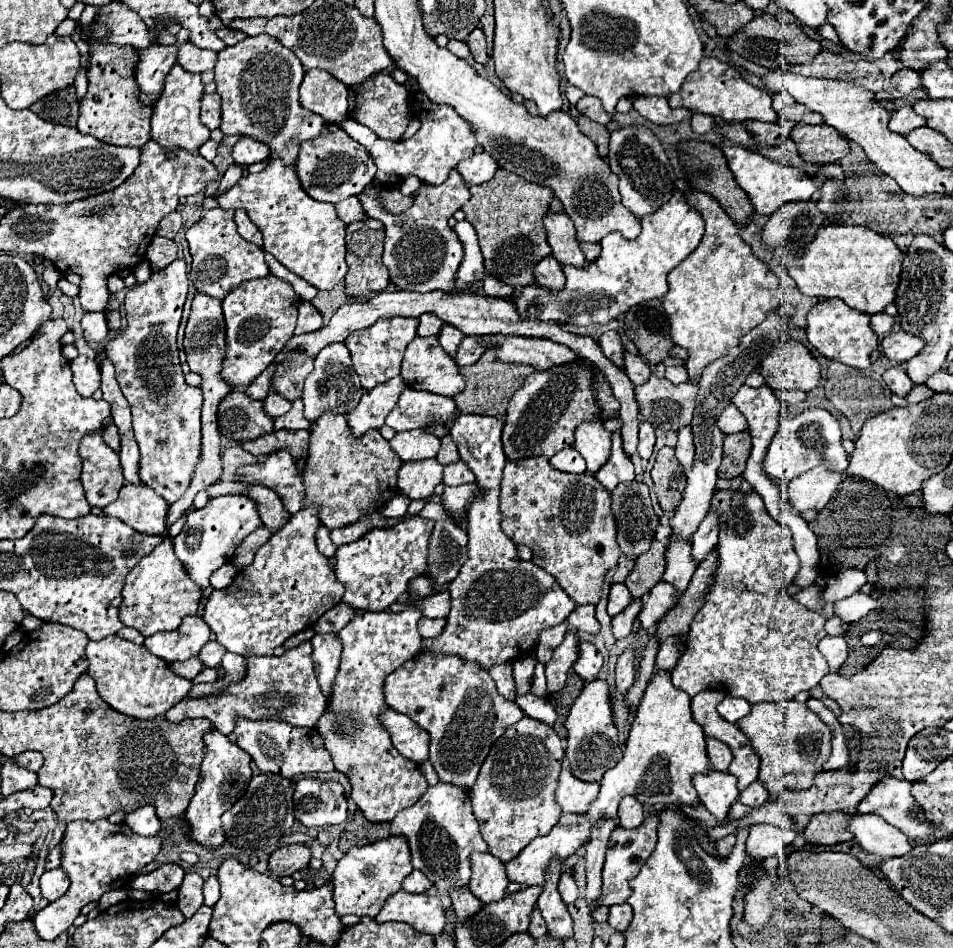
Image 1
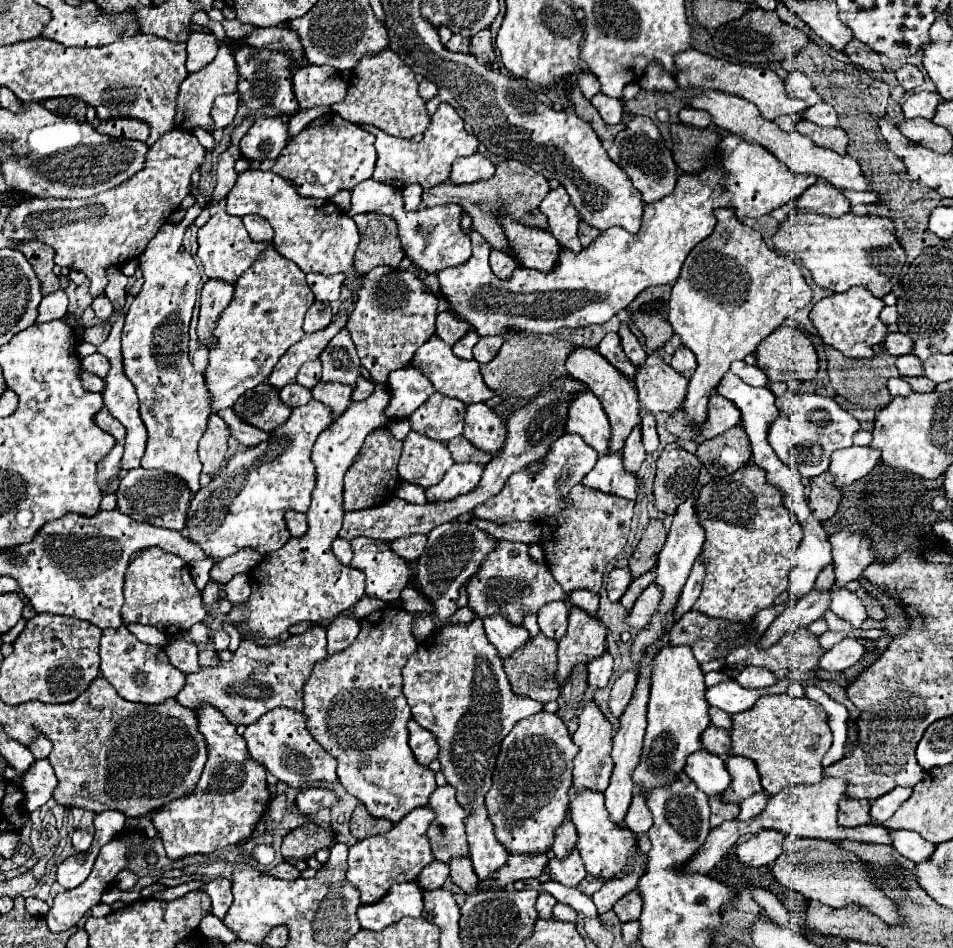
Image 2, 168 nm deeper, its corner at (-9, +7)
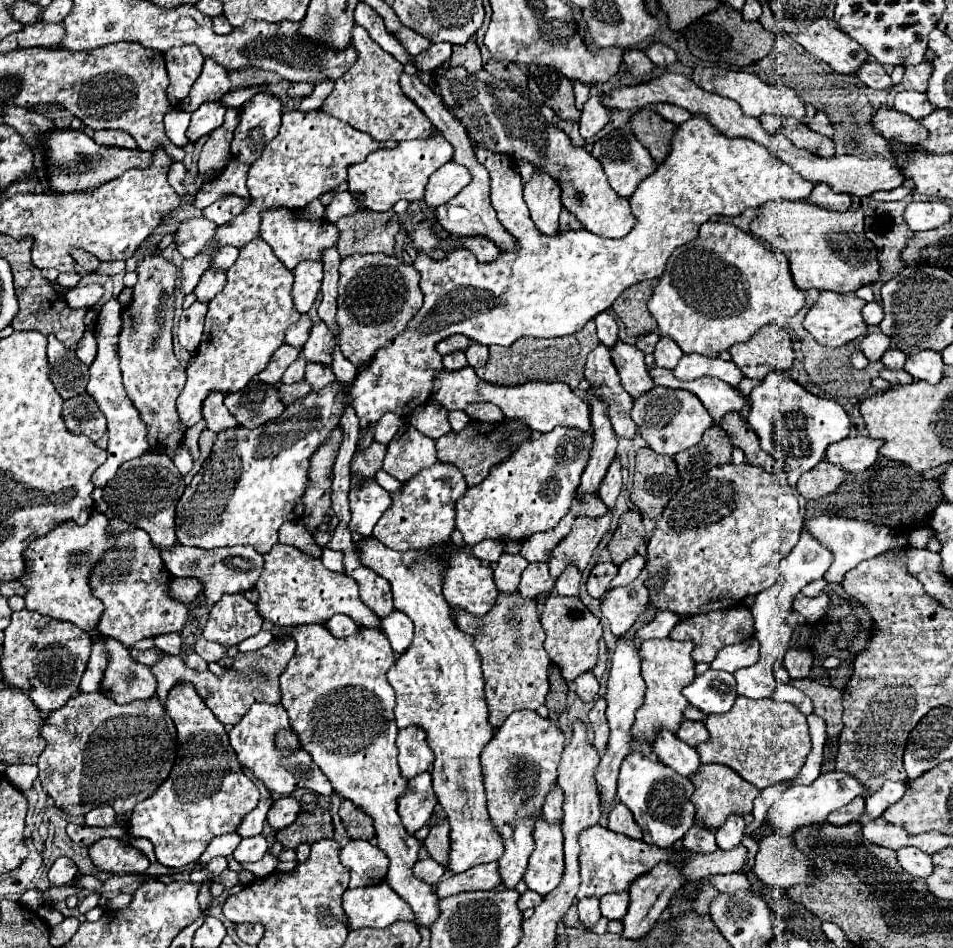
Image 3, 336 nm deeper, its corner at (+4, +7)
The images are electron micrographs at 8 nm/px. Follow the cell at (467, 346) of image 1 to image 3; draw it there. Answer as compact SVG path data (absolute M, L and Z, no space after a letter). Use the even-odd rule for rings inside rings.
M471 343L471 345L467 347L465 355L467 355L469 365L475 367L475 369L481 367L481 365L485 365L485 363L487 363L487 357L489 357L487 347L485 347L485 345L479 345L479 343Z

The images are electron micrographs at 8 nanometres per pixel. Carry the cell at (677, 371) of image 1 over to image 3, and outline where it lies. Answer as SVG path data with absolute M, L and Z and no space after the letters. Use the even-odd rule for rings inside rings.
M661 337L655 351L655 365L657 367L665 367L665 369L675 369L675 365L679 363L679 359L683 357L683 351L677 347L677 343L673 339Z

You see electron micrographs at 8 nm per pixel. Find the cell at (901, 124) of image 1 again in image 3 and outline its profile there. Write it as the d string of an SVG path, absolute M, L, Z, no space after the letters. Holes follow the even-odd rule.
M901 91L895 95L895 111L899 113L905 113L905 115L911 115L913 119L923 119L927 117L935 107L929 103L927 95L925 93L919 93L919 91Z

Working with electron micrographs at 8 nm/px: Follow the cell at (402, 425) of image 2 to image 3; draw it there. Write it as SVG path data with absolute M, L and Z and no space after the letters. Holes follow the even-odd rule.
M385 413L385 415L371 427L371 431L373 431L373 439L379 441L379 443L385 443L385 445L387 445L387 443L395 437L397 429L399 429L403 423L405 423L403 417L395 415L395 413Z

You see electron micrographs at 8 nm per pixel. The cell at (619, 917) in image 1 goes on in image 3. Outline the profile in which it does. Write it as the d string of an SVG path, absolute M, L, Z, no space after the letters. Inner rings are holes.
M621 891L621 893L611 893L611 895L603 895L601 897L601 915L605 919L623 919L629 907L629 893Z

